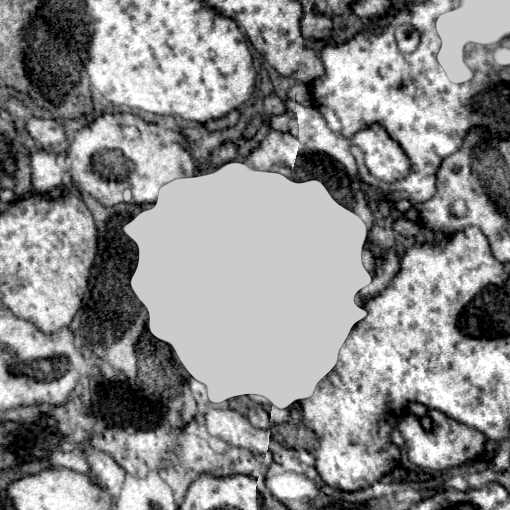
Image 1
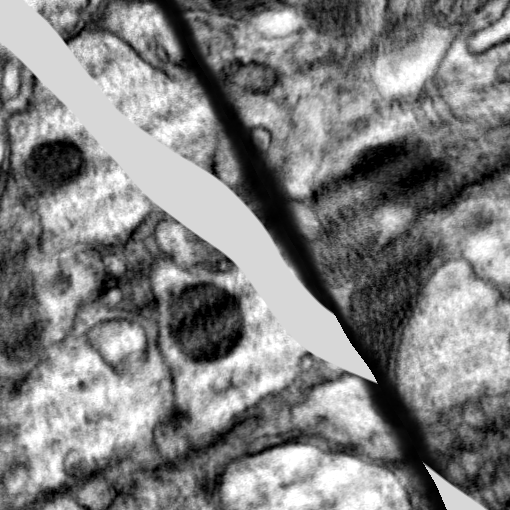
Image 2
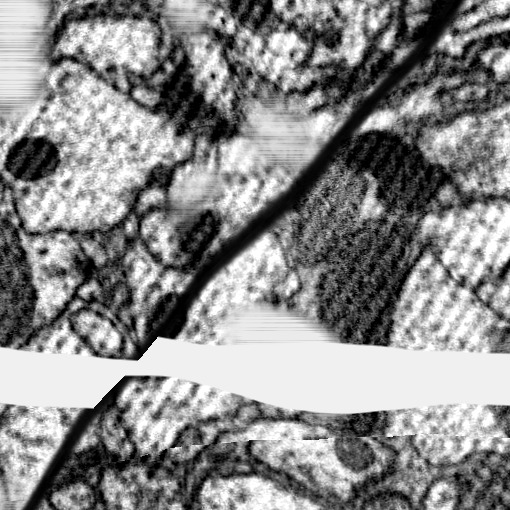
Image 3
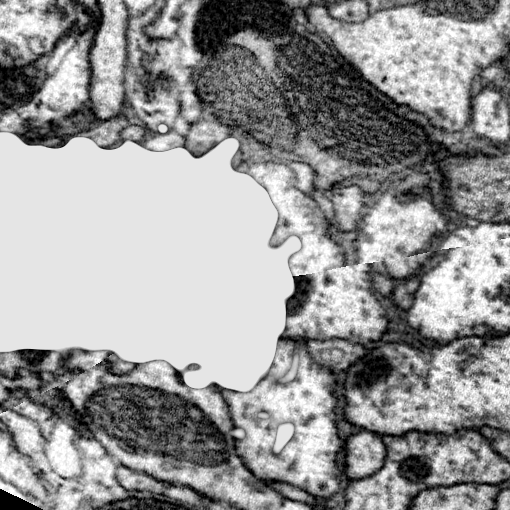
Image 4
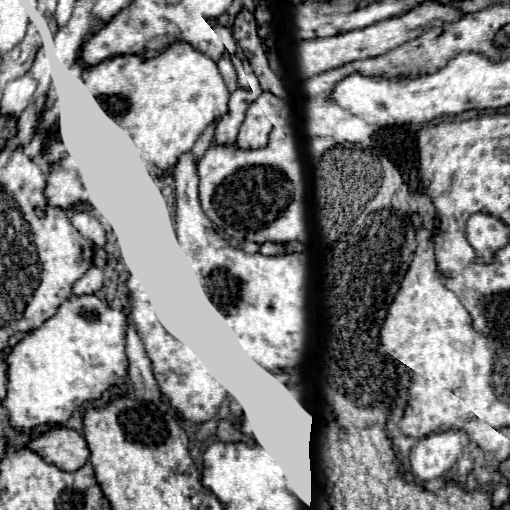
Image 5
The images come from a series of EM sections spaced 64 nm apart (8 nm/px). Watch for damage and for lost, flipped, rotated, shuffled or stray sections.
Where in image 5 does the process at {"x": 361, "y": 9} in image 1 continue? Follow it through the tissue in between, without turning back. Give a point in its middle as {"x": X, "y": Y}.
{"x": 62, "y": 447}

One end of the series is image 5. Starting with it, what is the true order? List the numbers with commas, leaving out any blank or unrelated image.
5, 4, 3, 2, 1

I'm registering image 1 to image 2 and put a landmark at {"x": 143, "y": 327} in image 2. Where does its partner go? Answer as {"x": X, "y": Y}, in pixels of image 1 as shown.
{"x": 372, "y": 175}

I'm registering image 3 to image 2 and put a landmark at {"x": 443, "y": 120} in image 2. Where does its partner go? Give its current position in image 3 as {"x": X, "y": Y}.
{"x": 417, "y": 111}

